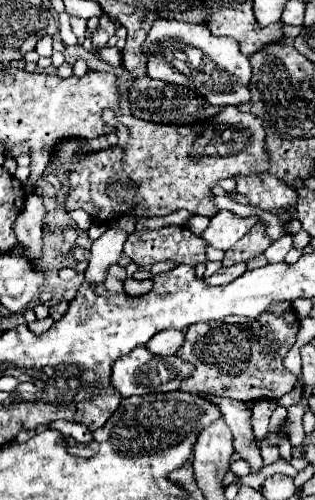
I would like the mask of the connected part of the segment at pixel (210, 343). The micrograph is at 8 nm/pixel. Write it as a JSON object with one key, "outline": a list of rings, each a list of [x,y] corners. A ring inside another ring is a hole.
{"outline":[[[295,311],[283,315],[263,313],[257,319],[231,315],[223,321],[197,323],[187,329],[185,345],[177,355],[197,369],[191,377],[181,383],[181,391],[191,395],[225,395],[229,399],[255,401],[255,399],[279,399],[289,393],[297,381],[297,375],[291,375],[283,367],[283,357],[289,347],[295,343],[299,331],[299,321]]]}

